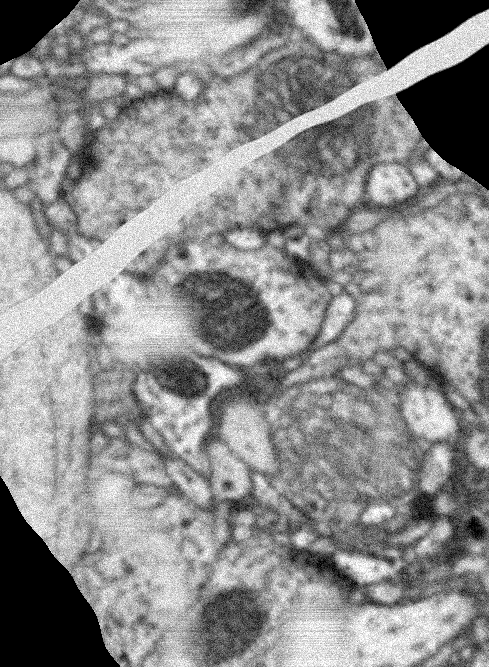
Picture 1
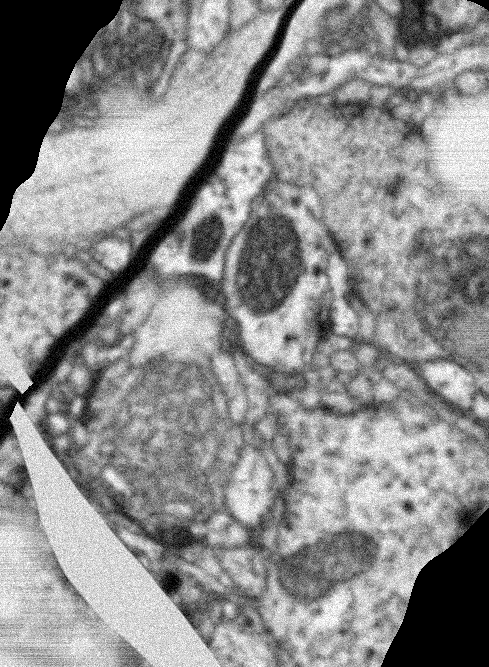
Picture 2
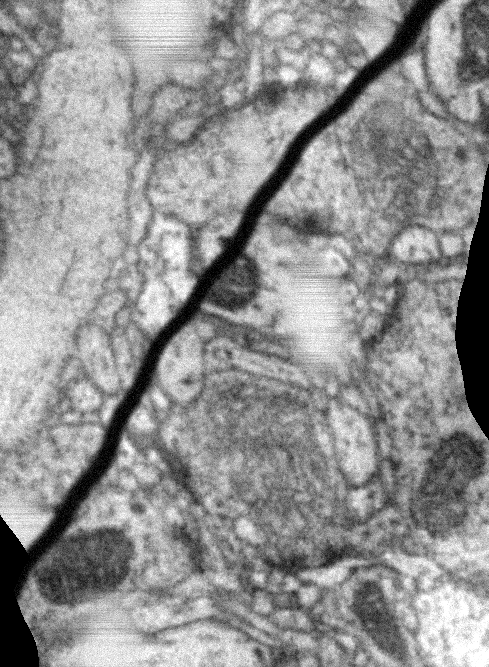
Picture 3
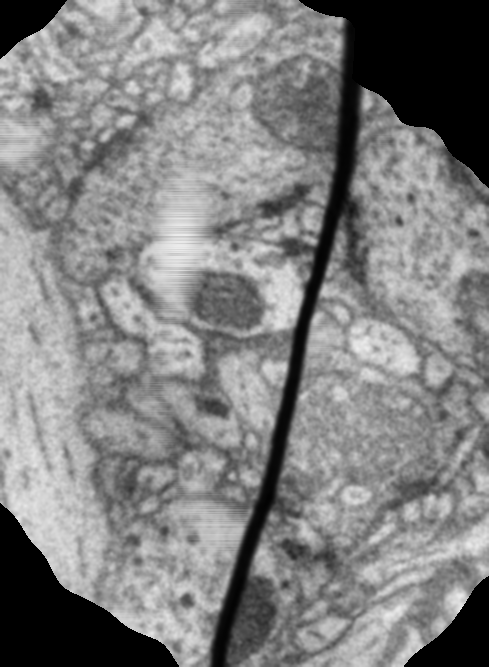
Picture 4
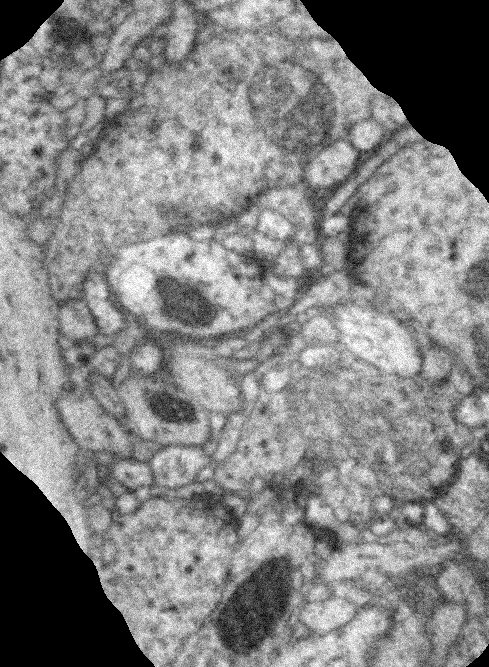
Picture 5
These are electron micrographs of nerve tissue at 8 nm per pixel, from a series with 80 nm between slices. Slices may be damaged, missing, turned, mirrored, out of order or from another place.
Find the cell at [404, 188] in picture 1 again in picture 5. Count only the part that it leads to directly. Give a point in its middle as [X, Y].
[327, 170]

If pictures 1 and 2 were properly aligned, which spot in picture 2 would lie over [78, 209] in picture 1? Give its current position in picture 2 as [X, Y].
[296, 121]

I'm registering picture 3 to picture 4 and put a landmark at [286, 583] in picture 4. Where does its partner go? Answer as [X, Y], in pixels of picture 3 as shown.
[151, 554]

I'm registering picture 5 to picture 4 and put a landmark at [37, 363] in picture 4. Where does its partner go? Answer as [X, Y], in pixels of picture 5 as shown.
[28, 363]

